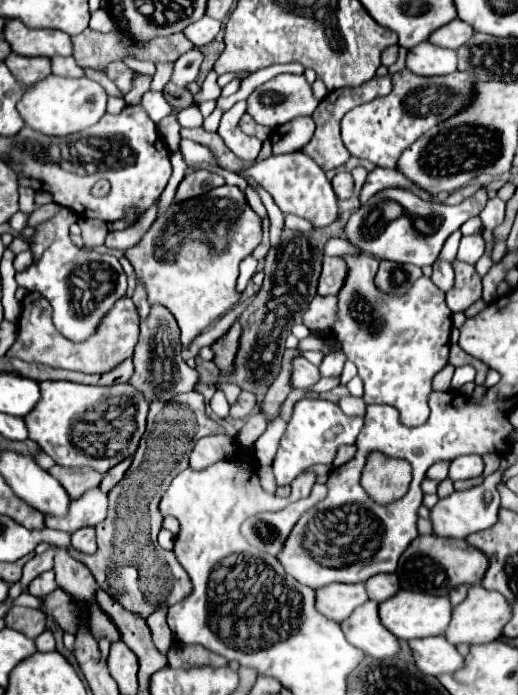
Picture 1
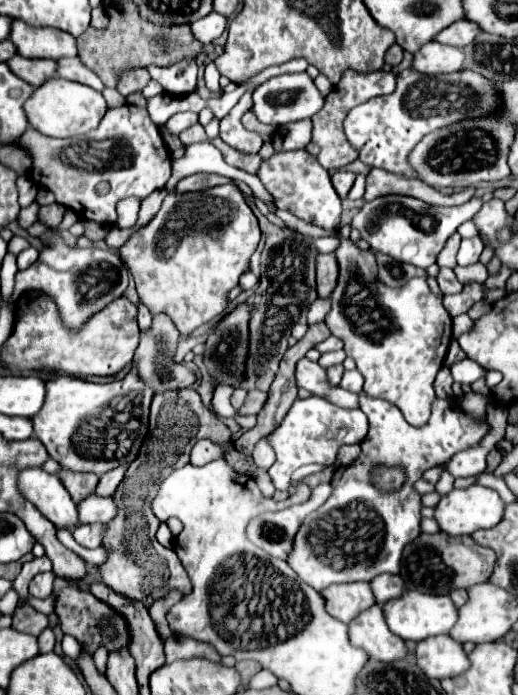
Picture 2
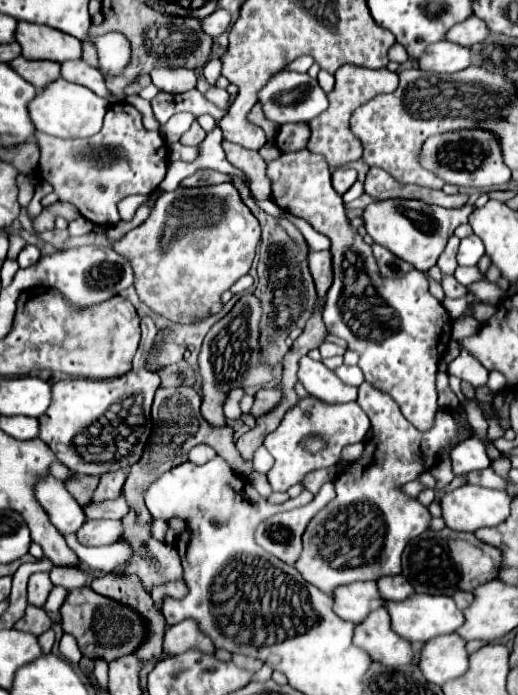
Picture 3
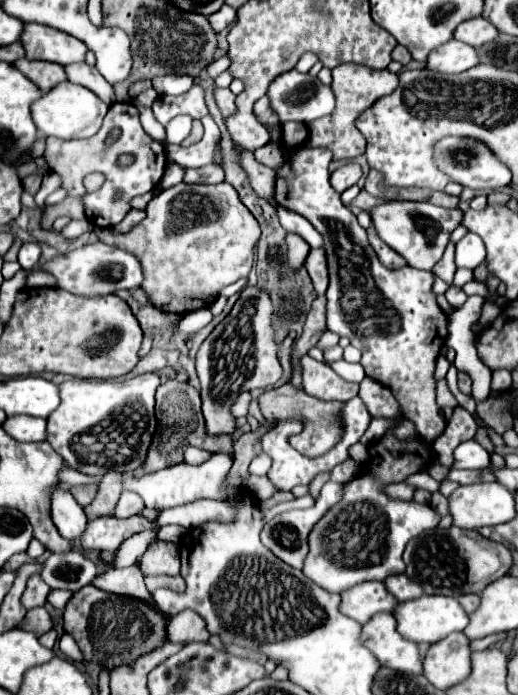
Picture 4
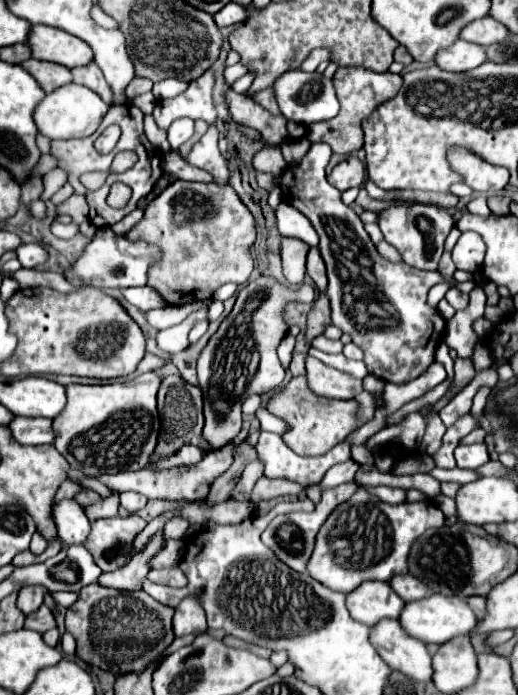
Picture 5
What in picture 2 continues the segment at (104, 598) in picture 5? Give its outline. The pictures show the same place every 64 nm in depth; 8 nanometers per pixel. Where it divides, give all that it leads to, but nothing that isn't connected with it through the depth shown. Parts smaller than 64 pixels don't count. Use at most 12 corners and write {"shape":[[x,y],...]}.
{"shape":[[78,586],[54,590],[62,632],[84,648],[128,646],[126,620]]}

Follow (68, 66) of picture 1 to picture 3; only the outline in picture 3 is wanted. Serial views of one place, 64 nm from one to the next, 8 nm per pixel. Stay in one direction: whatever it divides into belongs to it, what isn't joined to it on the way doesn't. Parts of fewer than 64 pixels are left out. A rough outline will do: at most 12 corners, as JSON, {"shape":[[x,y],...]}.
{"shape":[[84,60],[62,62],[60,76],[106,96],[102,74]]}

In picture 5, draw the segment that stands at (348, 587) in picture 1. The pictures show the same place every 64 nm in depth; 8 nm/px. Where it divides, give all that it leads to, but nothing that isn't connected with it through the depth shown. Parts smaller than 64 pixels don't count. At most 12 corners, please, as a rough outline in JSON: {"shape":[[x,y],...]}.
{"shape":[[364,582],[346,594],[354,620],[374,626],[398,618],[404,600],[388,582]]}

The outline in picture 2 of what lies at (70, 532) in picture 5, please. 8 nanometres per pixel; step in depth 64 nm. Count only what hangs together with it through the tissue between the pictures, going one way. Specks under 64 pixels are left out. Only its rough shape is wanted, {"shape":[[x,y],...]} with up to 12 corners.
{"shape":[[18,470],[18,490],[56,528],[76,504],[54,474]]}

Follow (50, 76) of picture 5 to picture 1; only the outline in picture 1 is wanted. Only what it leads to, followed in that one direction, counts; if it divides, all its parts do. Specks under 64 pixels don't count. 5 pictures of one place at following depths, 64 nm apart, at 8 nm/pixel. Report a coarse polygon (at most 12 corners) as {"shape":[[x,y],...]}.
{"shape":[[10,54],[4,64],[24,86],[52,72],[48,58]]}

